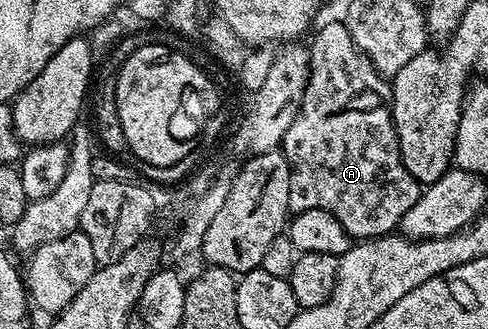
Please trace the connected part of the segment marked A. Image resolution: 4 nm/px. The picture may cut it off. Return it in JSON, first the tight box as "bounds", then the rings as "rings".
{"bounds":[282,22,422,240],"rings":[[[343,22],[328,23],[308,47],[310,69],[304,100],[294,117],[294,125],[286,129],[282,150],[290,165],[289,212],[326,209],[334,213],[353,240],[379,239],[395,232],[402,217],[418,201],[422,184],[406,169],[400,156],[398,133],[392,120],[392,88],[389,80],[362,54]]]}

